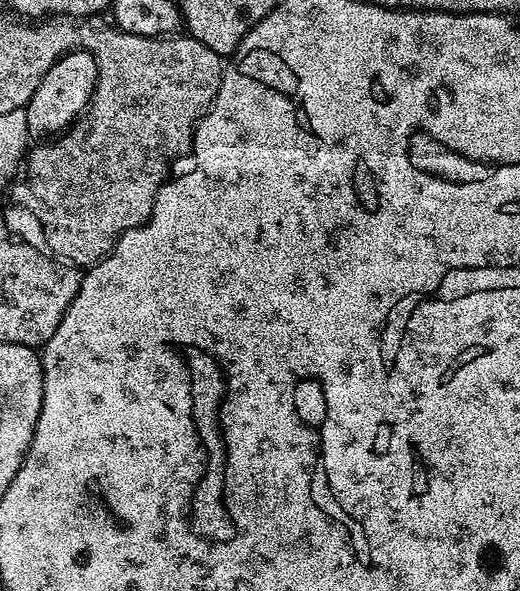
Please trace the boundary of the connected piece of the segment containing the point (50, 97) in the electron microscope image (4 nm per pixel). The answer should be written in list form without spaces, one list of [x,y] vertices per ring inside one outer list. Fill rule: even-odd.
[[[71,49],[60,60],[56,60],[56,64],[52,64],[52,68],[44,72],[40,88],[32,92],[32,100],[28,100],[28,104],[24,107],[31,135],[54,136],[79,121],[80,115],[90,105],[97,79],[96,60],[87,50]]]

